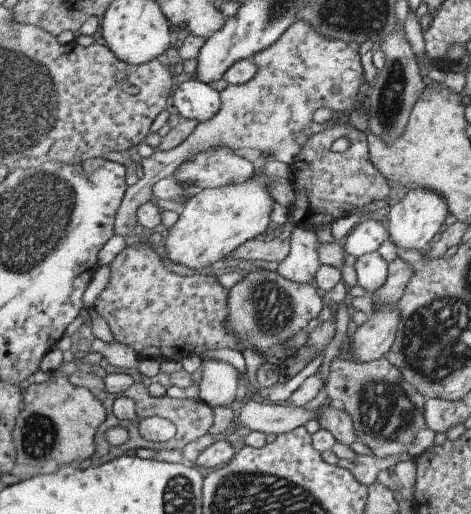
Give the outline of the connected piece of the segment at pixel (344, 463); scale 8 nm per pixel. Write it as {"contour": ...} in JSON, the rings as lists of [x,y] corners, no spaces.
{"contour":[[[358,454],[353,460],[351,460],[351,457],[339,458],[337,466],[348,470],[358,483],[369,486],[374,483],[379,471],[386,471],[390,466],[395,466],[398,461],[402,461],[405,458],[405,454],[388,456],[387,458]]]}

